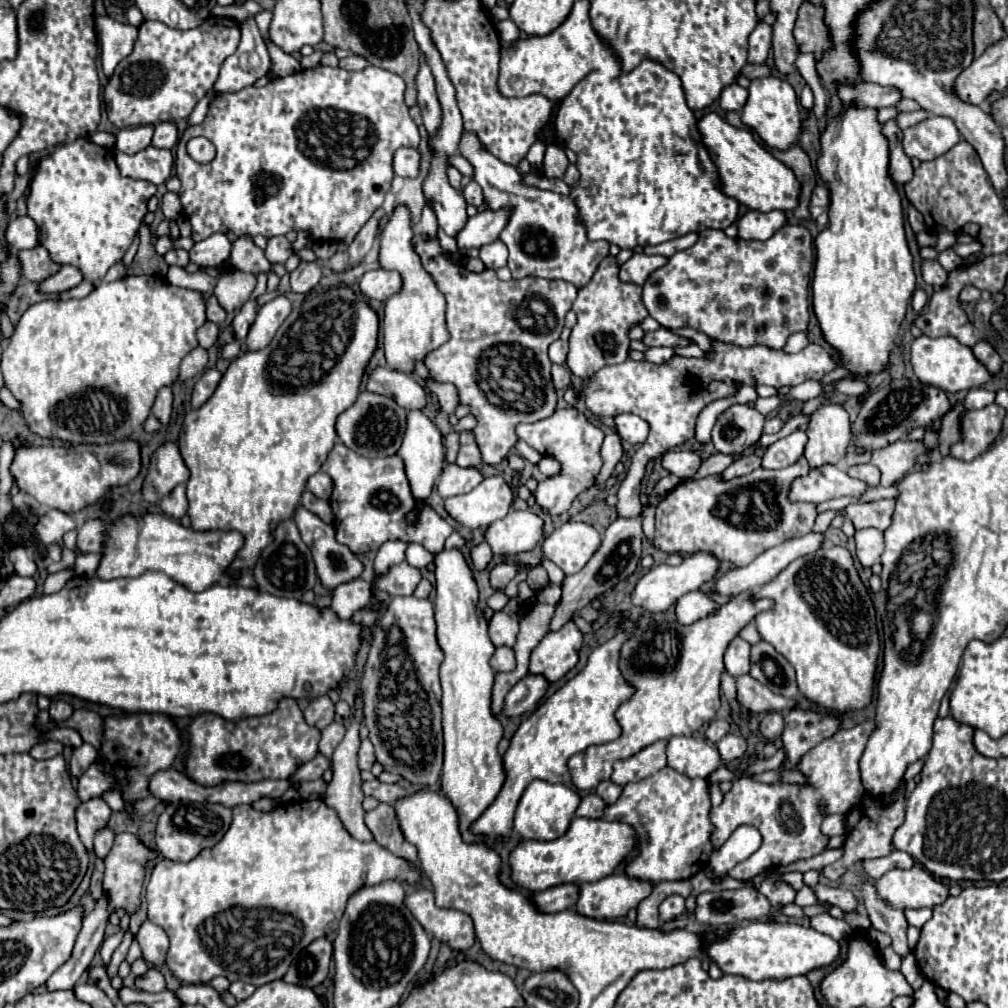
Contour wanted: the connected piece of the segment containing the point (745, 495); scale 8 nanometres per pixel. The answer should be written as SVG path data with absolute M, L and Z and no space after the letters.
M800 456L796 464L780 470L756 468L732 480L724 480L722 474L712 474L682 482L658 504L654 546L670 554L710 550L724 562L748 566L768 548L812 532L816 504L792 502L788 498L792 482L808 472L808 462Z

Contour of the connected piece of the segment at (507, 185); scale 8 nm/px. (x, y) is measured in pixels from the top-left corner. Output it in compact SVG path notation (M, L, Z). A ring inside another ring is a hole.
M462 132L458 148L460 154L474 166L472 178L482 186L488 206L514 206L508 226L500 234L500 240L510 250L508 268L512 270L512 278L536 276L546 280L566 280L572 282L576 288L588 284L598 264L610 254L610 242L588 240L586 226L574 198L534 186L524 186L520 182L522 176L518 174L518 170L490 154L476 132Z

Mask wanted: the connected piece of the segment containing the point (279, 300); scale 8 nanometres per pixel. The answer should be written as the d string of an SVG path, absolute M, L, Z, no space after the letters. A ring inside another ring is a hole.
M276 296L274 300L260 306L256 320L250 326L250 332L248 332L248 338L246 338L248 350L266 348L270 344L270 340L274 338L276 330L280 328L280 324L288 318L290 308L292 308L292 304L286 296Z

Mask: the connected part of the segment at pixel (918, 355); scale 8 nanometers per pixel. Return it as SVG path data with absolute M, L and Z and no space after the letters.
M920 336L912 344L912 368L914 374L930 386L942 388L944 392L960 392L960 390L970 390L984 386L992 374L988 368L976 360L972 354L972 348L960 344L954 336L940 336L940 338L930 338L930 336Z

